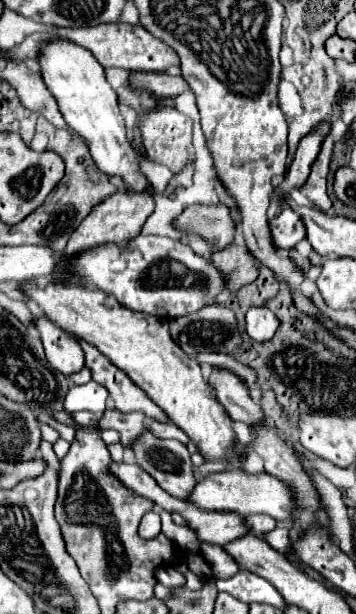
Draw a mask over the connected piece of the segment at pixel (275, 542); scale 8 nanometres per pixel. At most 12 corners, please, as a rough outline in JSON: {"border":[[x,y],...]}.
{"border":[[275,528],[266,536],[278,552],[292,551],[289,529]]}

